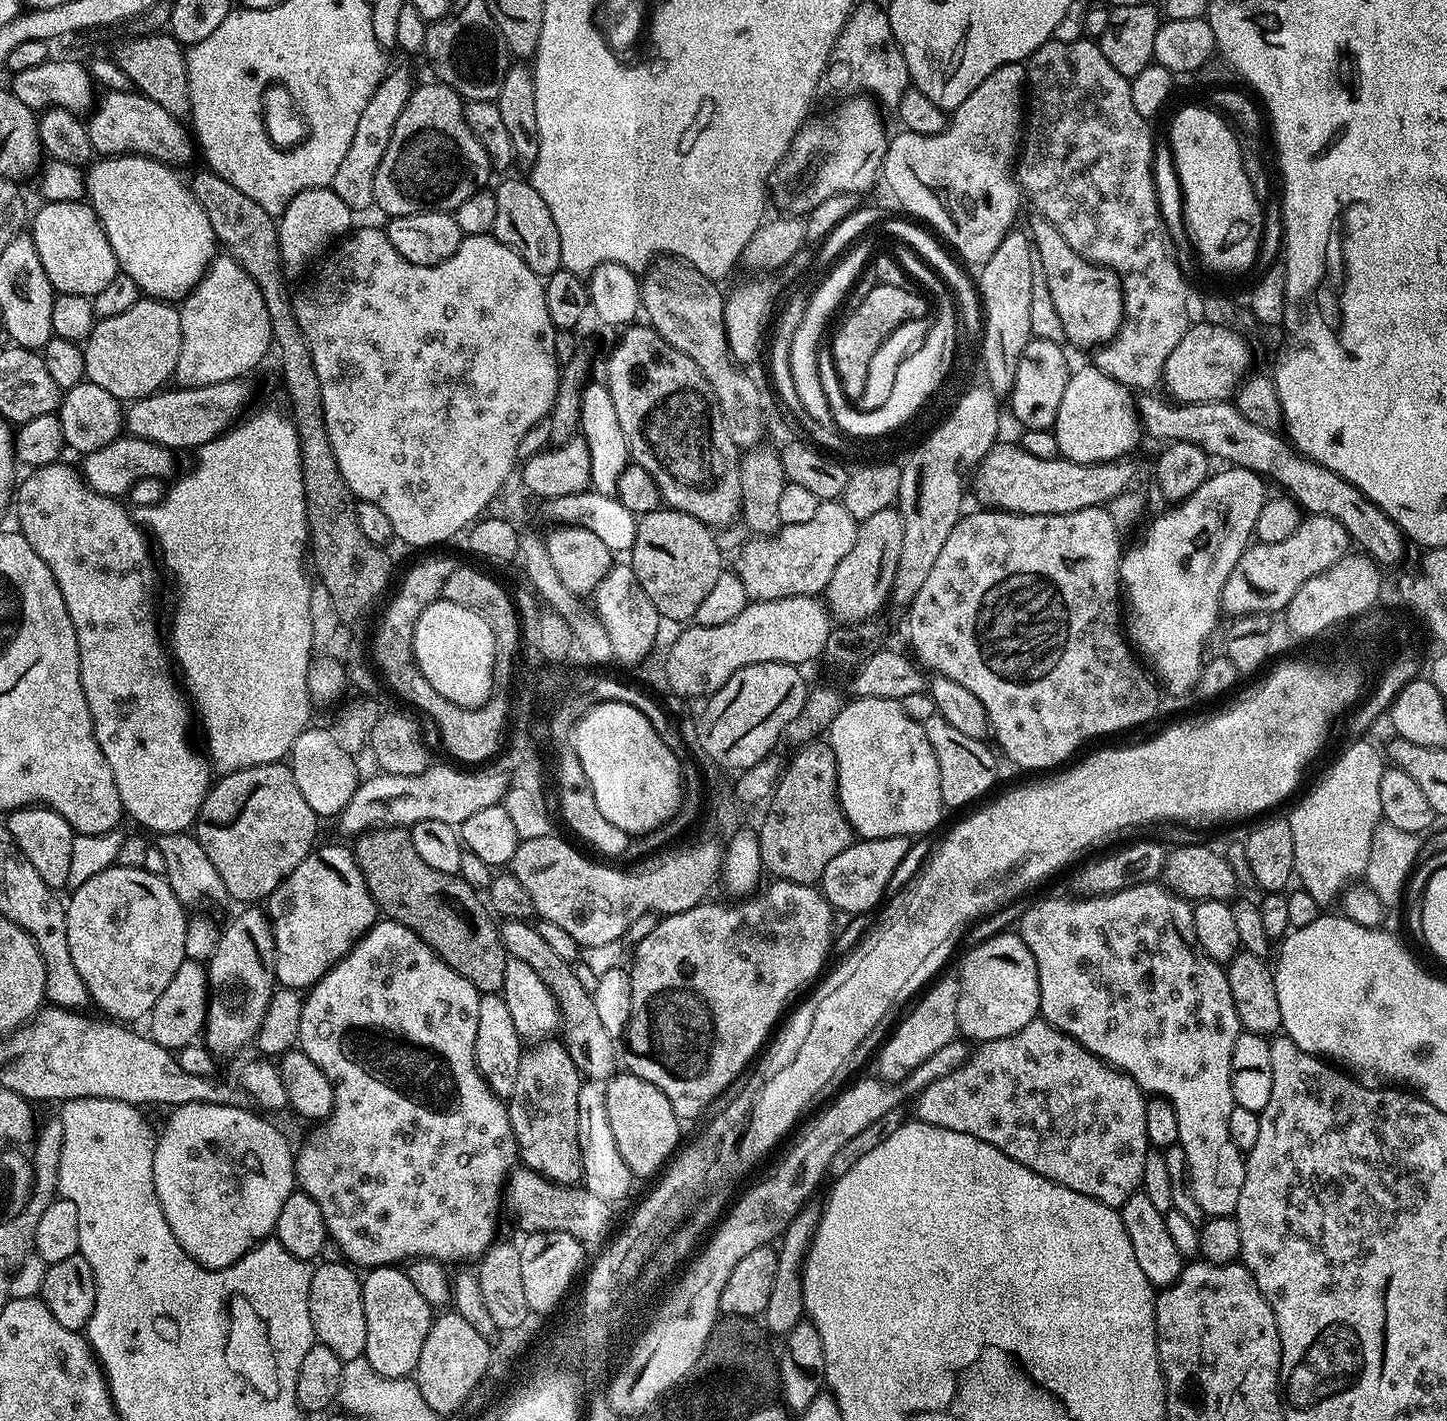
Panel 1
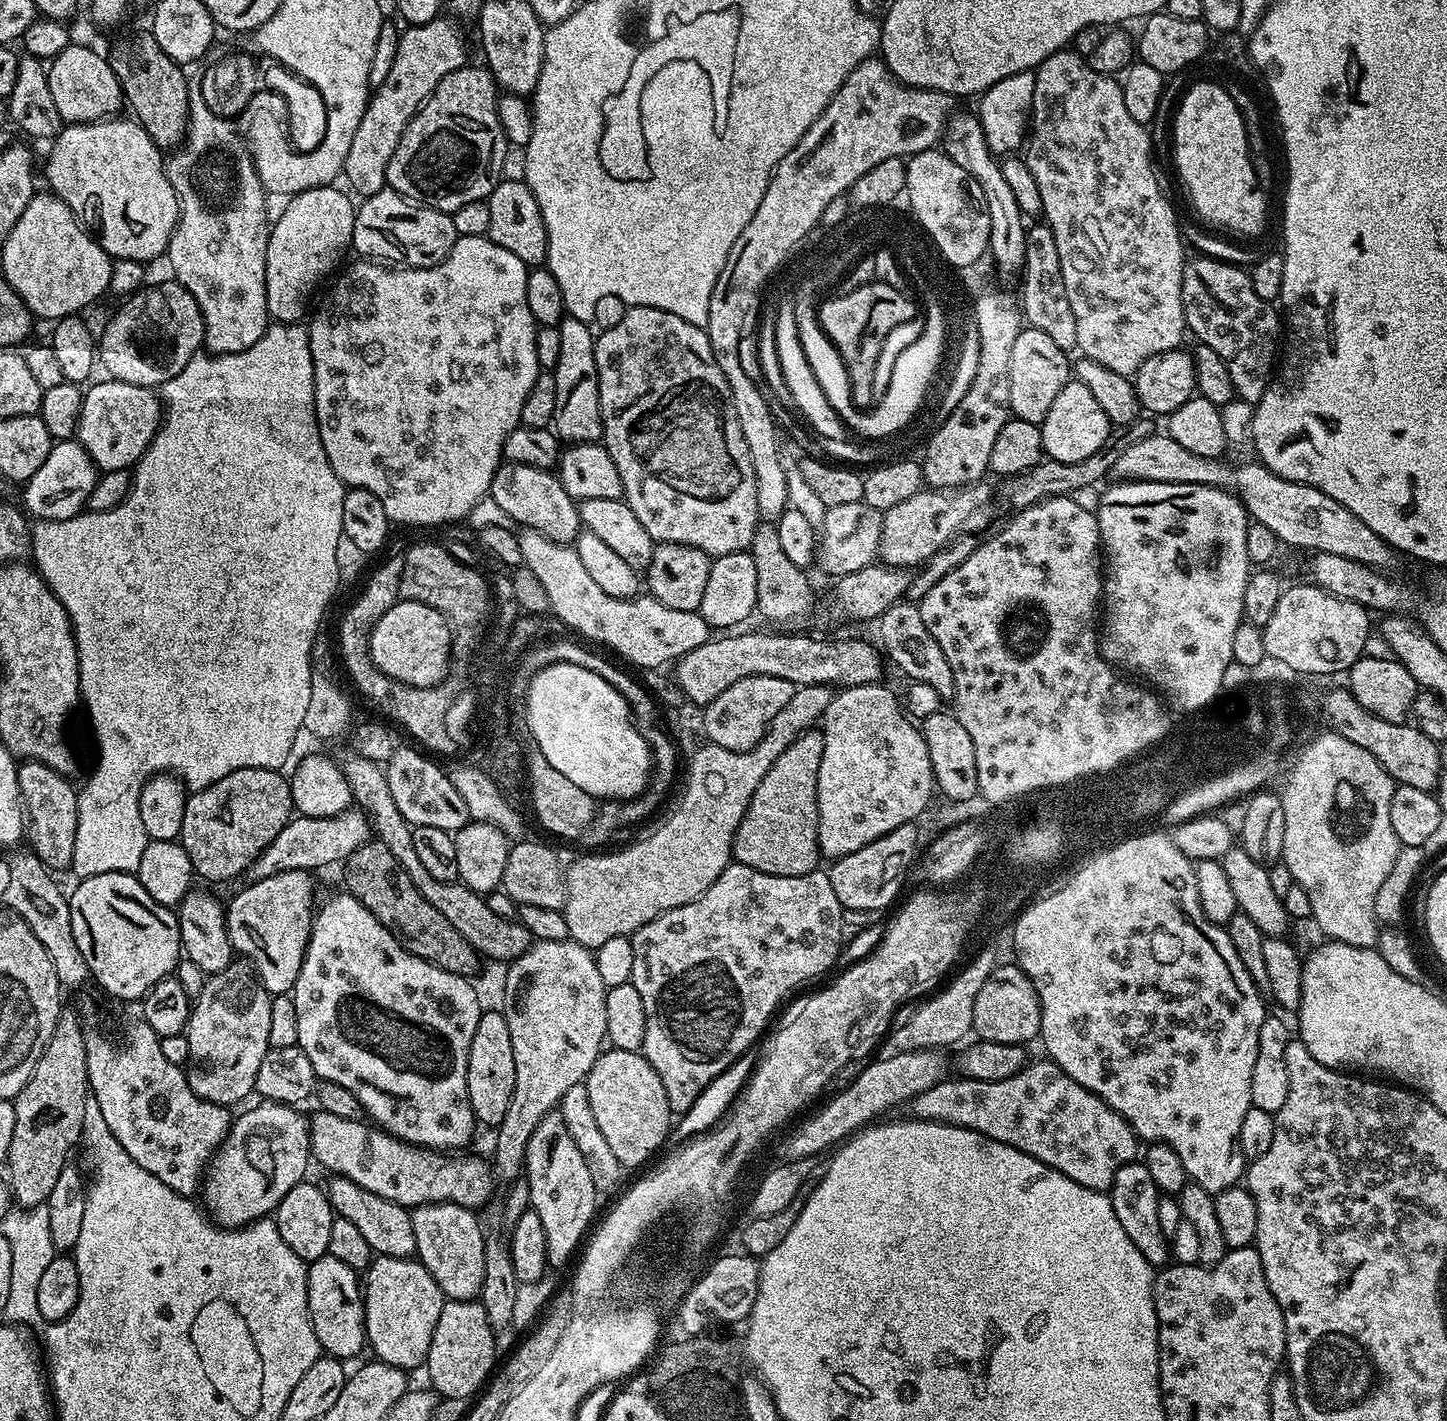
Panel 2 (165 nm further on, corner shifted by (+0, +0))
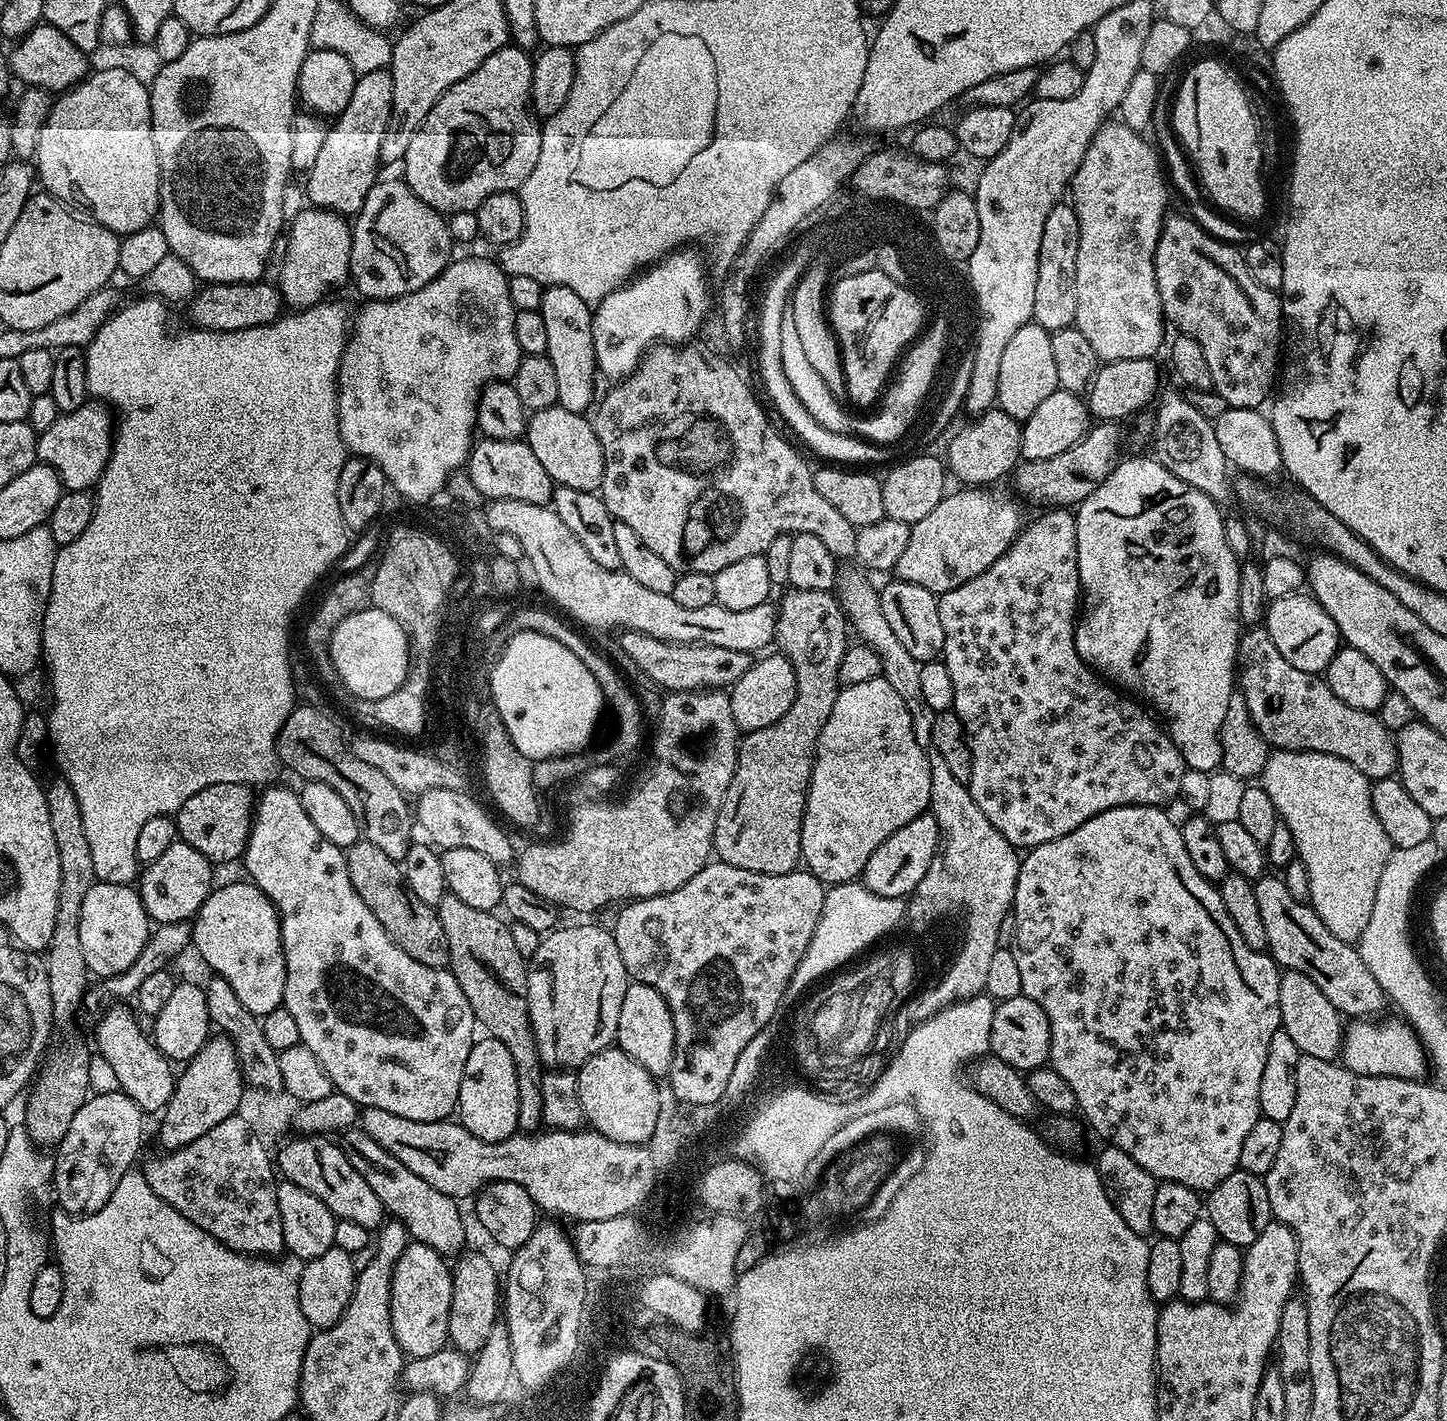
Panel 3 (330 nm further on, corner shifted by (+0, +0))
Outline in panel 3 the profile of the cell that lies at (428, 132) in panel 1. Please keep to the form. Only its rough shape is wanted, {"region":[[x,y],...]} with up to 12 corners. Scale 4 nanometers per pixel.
{"region":[[494,50],[410,138],[441,214],[516,192],[542,146],[533,57]]}

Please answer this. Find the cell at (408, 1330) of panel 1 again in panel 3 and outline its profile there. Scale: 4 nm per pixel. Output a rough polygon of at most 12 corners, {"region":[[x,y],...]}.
{"region":[[410,1242],[390,1286],[405,1357],[449,1343],[452,1270]]}

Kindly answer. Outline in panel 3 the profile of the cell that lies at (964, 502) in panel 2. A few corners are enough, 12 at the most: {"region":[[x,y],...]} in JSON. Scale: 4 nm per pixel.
{"region":[[1089,427],[1070,450],[1016,465],[1015,495],[1078,506],[1116,468],[1126,436]]}

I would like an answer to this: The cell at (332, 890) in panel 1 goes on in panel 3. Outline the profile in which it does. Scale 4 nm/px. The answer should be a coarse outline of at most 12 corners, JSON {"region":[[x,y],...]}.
{"region":[[251,882],[213,887],[193,949],[256,1017],[281,1007],[280,914]]}

